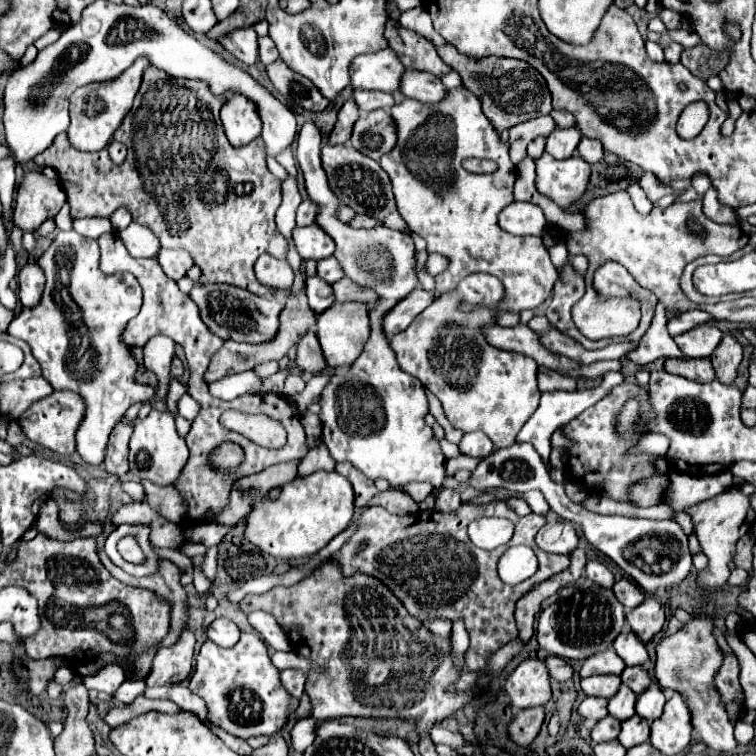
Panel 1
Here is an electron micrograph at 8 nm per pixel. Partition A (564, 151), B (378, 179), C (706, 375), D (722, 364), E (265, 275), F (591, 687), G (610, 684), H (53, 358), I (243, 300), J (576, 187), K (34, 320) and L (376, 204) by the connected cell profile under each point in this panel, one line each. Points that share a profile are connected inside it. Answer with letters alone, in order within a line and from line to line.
A
B L
C
D
E
F G
H K
I
J

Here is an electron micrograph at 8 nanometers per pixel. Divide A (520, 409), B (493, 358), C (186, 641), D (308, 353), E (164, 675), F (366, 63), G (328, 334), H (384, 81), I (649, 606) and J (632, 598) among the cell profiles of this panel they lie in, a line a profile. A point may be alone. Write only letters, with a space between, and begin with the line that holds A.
A B
C E
D
F H
G
I
J

